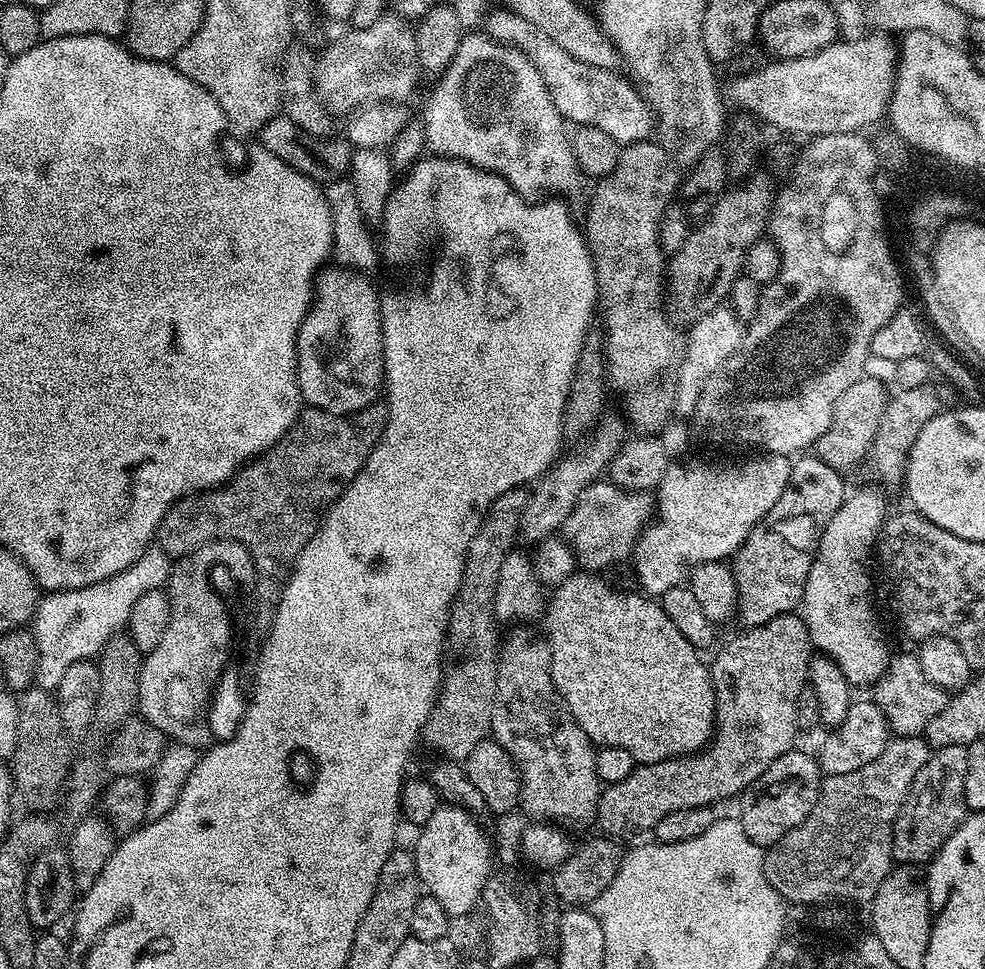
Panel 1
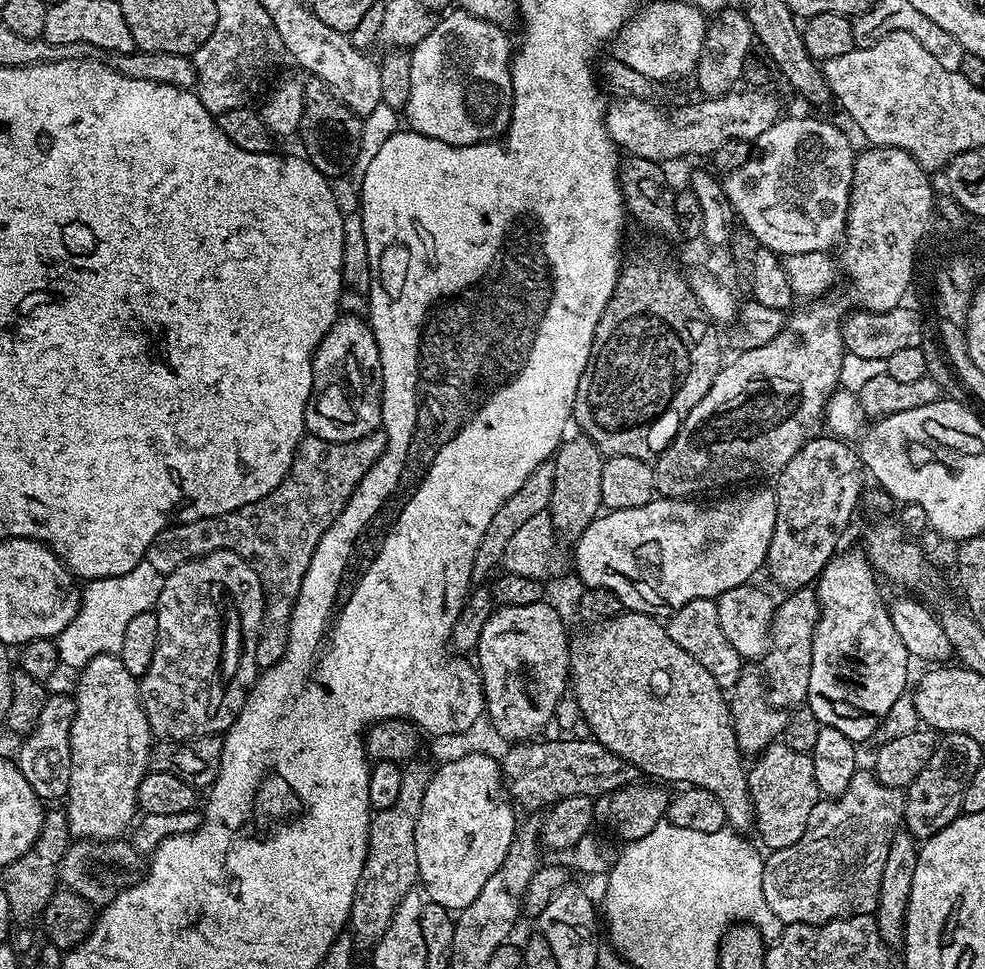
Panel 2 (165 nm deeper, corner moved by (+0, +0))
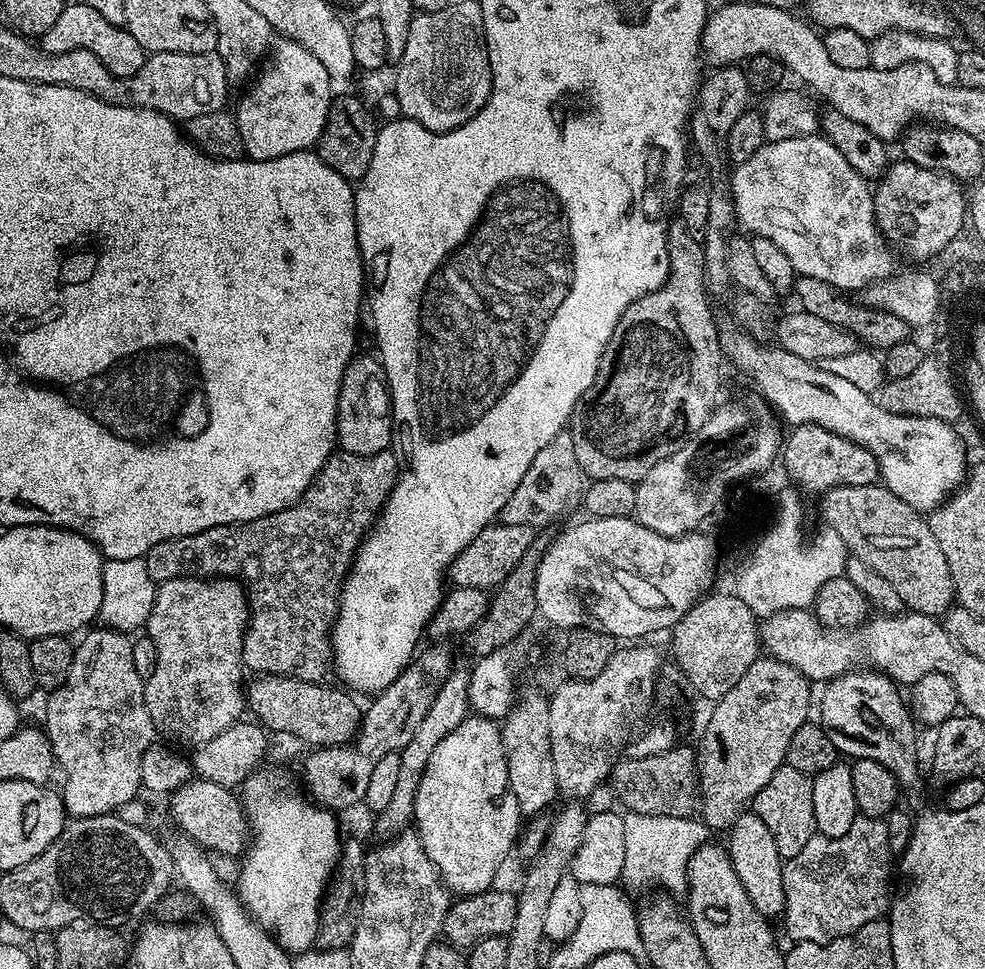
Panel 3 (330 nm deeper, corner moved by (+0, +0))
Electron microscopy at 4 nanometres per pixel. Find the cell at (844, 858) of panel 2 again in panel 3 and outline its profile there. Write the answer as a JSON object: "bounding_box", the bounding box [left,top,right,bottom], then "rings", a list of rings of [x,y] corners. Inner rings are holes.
{"bounding_box":[782,815,894,944],"rings":[[[857,815],[854,826],[842,834],[842,838],[814,835],[794,858],[784,860],[782,890],[784,891],[784,915],[782,923],[788,927],[789,941],[818,942],[826,944],[857,932],[866,922],[881,919],[890,908],[888,875],[894,872],[894,855],[888,845],[887,826],[883,819]]]}

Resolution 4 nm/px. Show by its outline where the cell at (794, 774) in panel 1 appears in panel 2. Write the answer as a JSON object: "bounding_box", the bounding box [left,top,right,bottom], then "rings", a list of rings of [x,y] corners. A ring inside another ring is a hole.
{"bounding_box":[747,742,821,850],"rings":[[[777,742],[761,753],[753,764],[756,765],[747,769],[748,789],[756,815],[754,832],[760,835],[759,843],[768,850],[794,846],[794,842],[802,838],[806,822],[810,822],[810,810],[814,810],[821,799],[814,782],[812,757],[809,753],[790,750],[790,746]]]}

